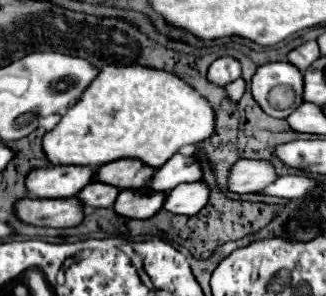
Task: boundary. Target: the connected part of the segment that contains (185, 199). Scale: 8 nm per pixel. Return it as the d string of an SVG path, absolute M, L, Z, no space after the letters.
M205 181L183 183L183 187L175 187L175 191L167 193L165 209L179 215L197 215L209 199L209 185Z

